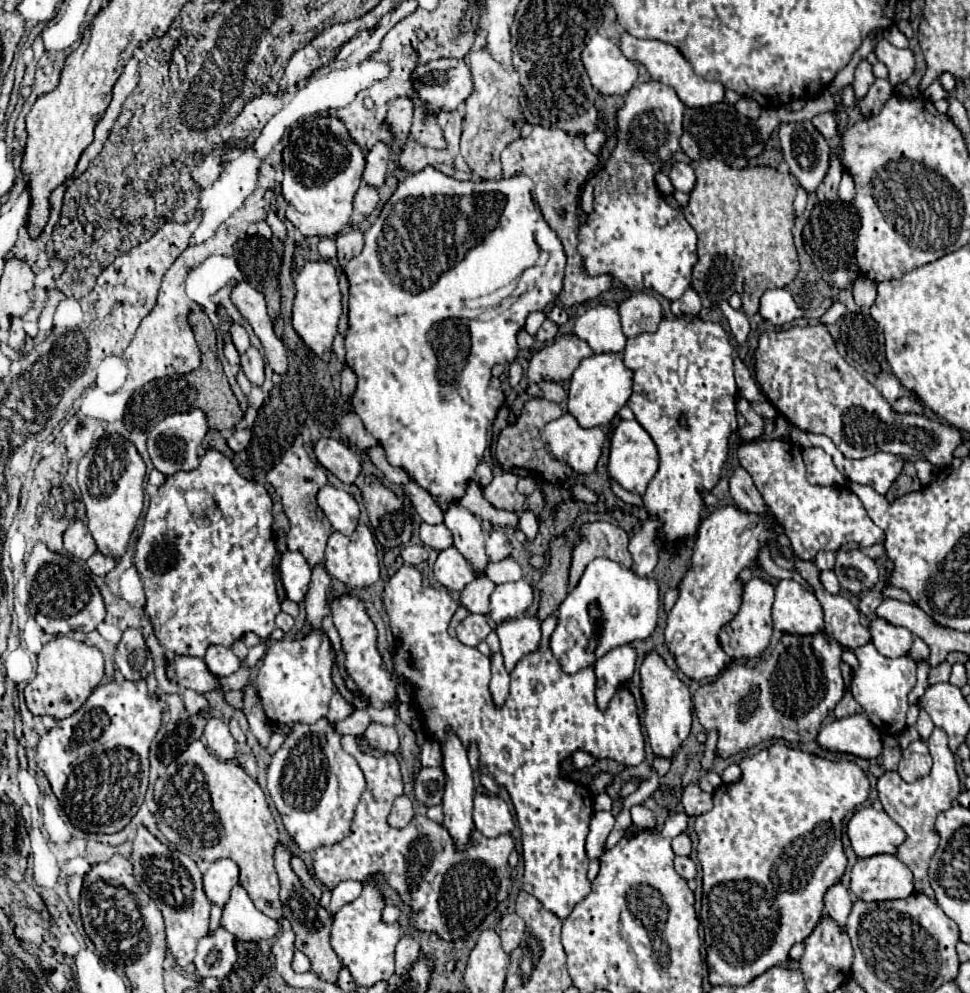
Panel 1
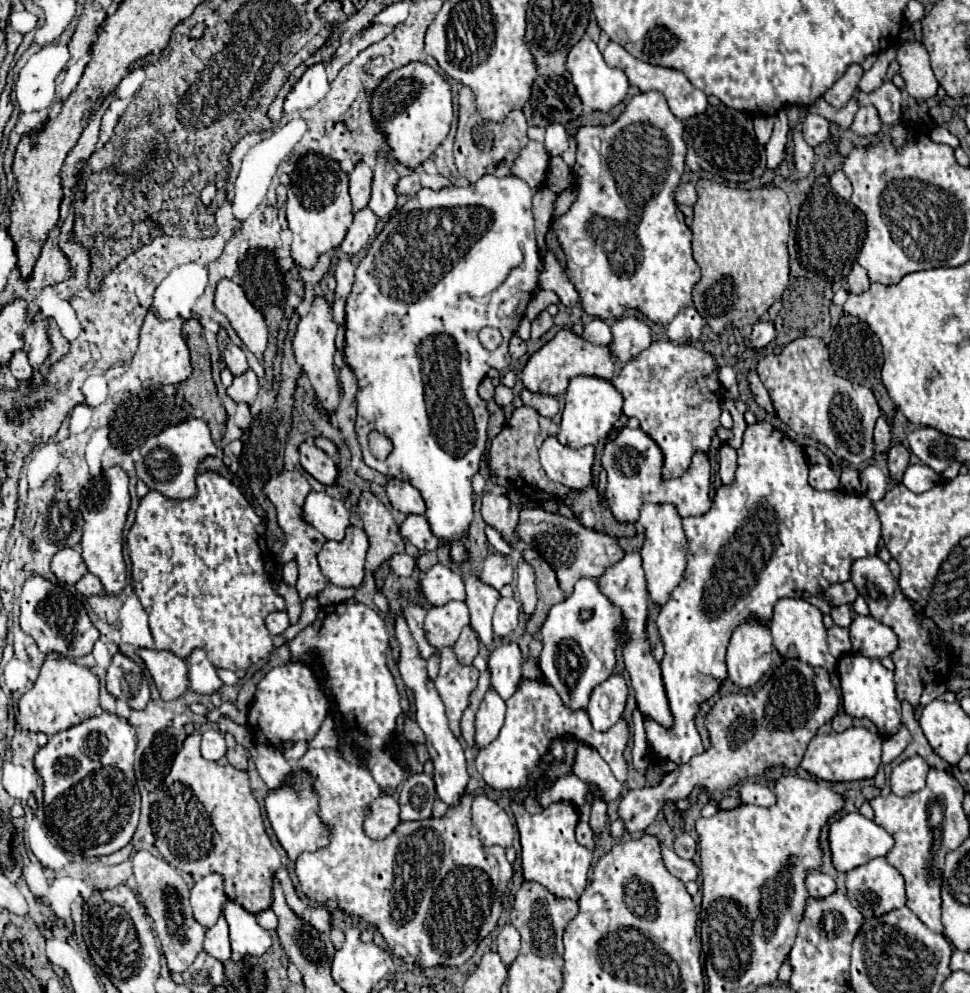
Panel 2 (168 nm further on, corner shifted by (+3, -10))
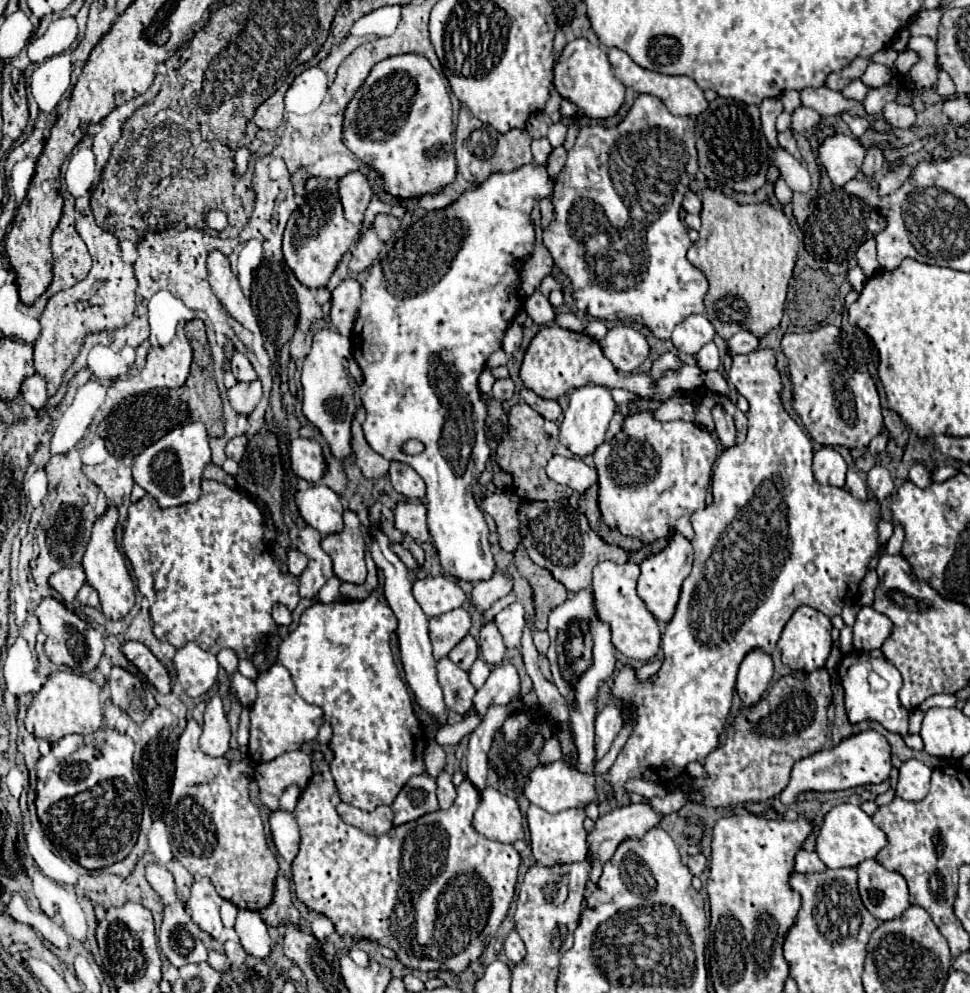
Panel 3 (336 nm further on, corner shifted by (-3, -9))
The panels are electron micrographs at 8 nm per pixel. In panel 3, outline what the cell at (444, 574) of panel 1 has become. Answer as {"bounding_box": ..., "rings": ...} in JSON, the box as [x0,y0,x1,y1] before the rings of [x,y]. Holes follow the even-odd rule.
{"bounding_box":[414,575,466,617],"rings":[[[446,575],[418,579],[414,583],[414,597],[428,617],[448,613],[456,607],[462,607],[466,601],[466,593],[462,591],[462,587]]]}

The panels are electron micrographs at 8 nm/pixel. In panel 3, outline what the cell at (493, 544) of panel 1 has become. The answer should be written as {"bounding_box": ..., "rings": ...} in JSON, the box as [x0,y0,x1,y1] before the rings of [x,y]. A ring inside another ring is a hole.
{"bounding_box":[472,571,514,611],"rings":[[[494,571],[494,575],[486,581],[478,581],[472,591],[472,603],[478,611],[486,611],[496,599],[508,595],[512,591],[514,579],[502,571]]]}

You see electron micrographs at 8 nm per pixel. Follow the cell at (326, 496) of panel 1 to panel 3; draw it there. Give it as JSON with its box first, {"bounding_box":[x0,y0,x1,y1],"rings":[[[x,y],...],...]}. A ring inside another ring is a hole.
{"bounding_box":[296,485,344,537],"rings":[[[312,485],[306,491],[296,493],[296,503],[302,519],[318,529],[324,537],[342,533],[344,529],[344,505],[340,495],[336,495],[326,485]]]}

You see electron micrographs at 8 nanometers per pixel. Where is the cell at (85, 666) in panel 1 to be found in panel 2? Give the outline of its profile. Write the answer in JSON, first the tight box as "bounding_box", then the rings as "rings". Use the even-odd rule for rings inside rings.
{"bounding_box":[18,658,100,736],"rings":[[[46,658],[36,684],[20,698],[18,711],[20,716],[28,720],[28,728],[32,732],[44,732],[50,736],[68,730],[90,716],[100,714],[98,678],[88,668],[78,666],[66,658]]]}

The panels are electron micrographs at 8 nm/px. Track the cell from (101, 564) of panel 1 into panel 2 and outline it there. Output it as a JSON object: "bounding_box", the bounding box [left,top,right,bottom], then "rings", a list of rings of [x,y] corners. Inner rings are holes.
{"bounding_box":[76,574,104,596],"rings":[[[86,574],[82,580],[76,582],[76,590],[82,594],[82,596],[96,596],[96,594],[102,594],[104,588],[100,584],[100,580],[94,576],[94,574]]]}

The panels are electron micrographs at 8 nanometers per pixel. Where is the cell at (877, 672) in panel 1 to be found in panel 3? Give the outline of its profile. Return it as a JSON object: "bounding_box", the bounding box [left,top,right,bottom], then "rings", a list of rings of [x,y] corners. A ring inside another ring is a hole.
{"bounding_box":[838,651,910,737],"rings":[[[852,651],[852,653],[842,657],[838,673],[840,673],[840,679],[842,679],[842,687],[844,687],[846,713],[848,713],[850,723],[860,723],[860,721],[866,721],[866,719],[874,719],[884,729],[888,729],[892,733],[900,733],[902,737],[906,737],[908,735],[908,715],[910,715],[910,711],[904,709],[902,703],[898,701],[898,691],[902,687],[902,677],[900,677],[898,669],[890,661],[888,661],[888,665],[884,665],[884,669],[880,669],[878,663],[882,663],[882,661],[886,661],[886,659],[872,659],[868,653],[858,653],[858,651]],[[870,669],[874,673],[878,673],[880,677],[886,677],[886,681],[888,681],[886,689],[872,691],[870,681],[868,681]]]}

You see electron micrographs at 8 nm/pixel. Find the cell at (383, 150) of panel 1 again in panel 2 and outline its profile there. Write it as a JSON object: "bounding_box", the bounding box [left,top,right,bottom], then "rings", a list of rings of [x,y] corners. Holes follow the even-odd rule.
{"bounding_box":[350,162,372,212],"rings":[[[360,162],[350,174],[350,198],[352,198],[352,212],[360,212],[368,206],[370,200],[370,186],[372,186],[372,168]]]}

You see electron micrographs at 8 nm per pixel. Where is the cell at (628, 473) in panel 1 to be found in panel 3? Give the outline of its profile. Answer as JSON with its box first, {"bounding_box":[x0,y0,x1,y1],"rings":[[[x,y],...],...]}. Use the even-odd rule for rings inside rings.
{"bounding_box":[594,413,718,543],"rings":[[[652,413],[628,415],[622,425],[622,431],[594,451],[600,485],[598,505],[606,525],[616,527],[622,535],[638,537],[642,543],[652,543],[654,539],[668,537],[670,529],[676,529],[684,537],[692,539],[694,531],[690,527],[690,515],[706,507],[706,493],[710,491],[712,467],[716,457],[718,457],[716,441],[708,431],[704,431],[704,427],[696,423],[690,421],[660,423],[652,417]]]}

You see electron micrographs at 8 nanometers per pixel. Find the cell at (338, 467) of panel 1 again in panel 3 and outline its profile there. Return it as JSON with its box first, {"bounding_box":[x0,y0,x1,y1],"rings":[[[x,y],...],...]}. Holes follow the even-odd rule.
{"bounding_box":[290,439,326,483],"rings":[[[292,439],[290,465],[300,479],[318,483],[326,475],[326,459],[322,455],[322,445],[316,439]]]}

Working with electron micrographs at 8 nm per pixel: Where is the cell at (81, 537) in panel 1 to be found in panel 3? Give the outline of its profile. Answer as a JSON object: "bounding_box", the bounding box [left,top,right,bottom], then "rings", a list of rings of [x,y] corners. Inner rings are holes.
{"bounding_box":[50,565,86,603],"rings":[[[80,565],[76,567],[62,567],[60,571],[56,571],[50,577],[50,585],[60,593],[60,597],[70,603],[74,601],[76,593],[80,591],[80,587],[86,583],[86,575],[84,569]]]}

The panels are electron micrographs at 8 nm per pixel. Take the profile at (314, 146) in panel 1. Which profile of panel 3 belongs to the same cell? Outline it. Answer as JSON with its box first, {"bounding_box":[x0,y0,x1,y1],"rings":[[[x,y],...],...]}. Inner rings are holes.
{"bounding_box":[284,179,360,289],"rings":[[[308,179],[302,205],[296,209],[284,231],[284,259],[308,289],[326,287],[342,255],[356,243],[360,229],[344,217],[338,193],[338,179]]]}

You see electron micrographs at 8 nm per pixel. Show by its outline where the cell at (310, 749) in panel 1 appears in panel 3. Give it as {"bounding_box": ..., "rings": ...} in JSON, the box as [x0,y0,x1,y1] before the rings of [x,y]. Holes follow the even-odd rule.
{"bounding_box":[270,809,300,863],"rings":[[[284,809],[272,811],[270,829],[272,829],[272,839],[274,839],[278,853],[284,857],[284,861],[292,863],[300,847],[300,827],[298,827],[294,813],[284,811]]]}

